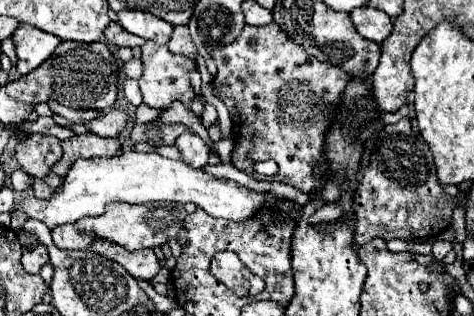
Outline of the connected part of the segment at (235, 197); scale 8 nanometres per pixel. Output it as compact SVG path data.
M128 151L128 153L118 153L114 157L94 157L94 159L78 159L70 167L68 175L62 179L62 185L52 193L48 199L36 197L32 191L24 191L18 209L26 213L28 219L38 219L49 229L60 225L60 223L74 223L82 217L95 217L106 213L106 205L112 201L128 201L128 203L150 203L150 201L172 201L172 203L194 203L196 207L202 207L208 215L212 217L222 217L230 221L246 221L250 215L254 215L262 203L274 203L278 205L280 199L276 199L270 193L256 193L246 187L240 187L234 181L228 179L216 179L208 173L202 173L200 169L192 169L190 165L182 161L172 161L166 157L160 157L158 153L138 153L138 151Z

